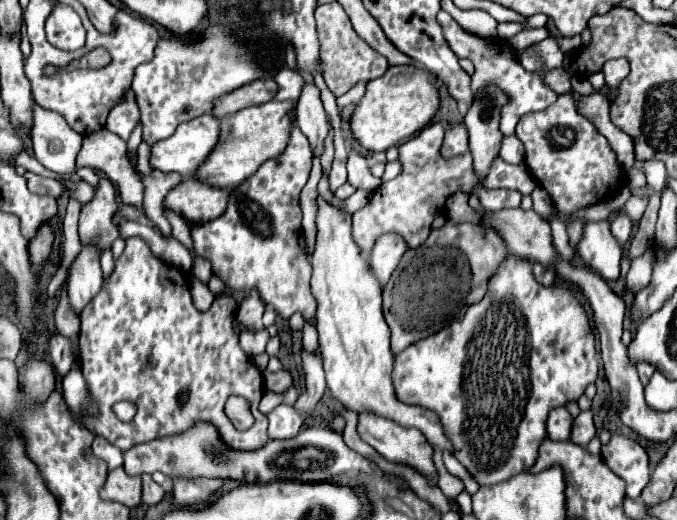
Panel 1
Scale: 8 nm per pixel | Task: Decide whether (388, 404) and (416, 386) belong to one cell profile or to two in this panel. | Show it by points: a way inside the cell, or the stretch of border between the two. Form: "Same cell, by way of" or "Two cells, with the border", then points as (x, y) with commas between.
Two cells, with the border (394, 356), (391, 378), (397, 398), (405, 404), (422, 406), (427, 410), (435, 412), (441, 421), (445, 436), (450, 440), (451, 451)

